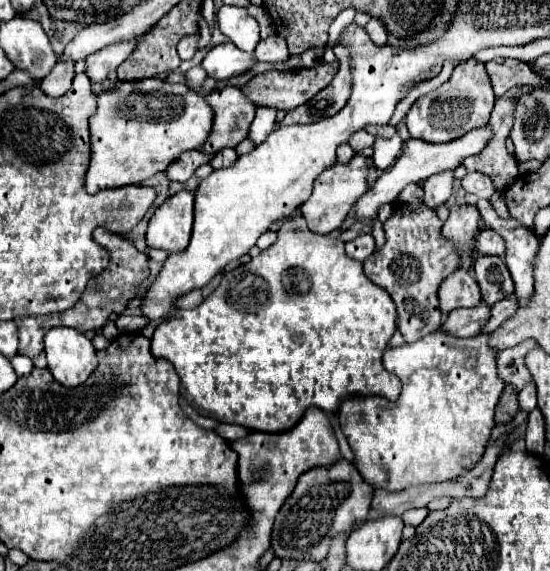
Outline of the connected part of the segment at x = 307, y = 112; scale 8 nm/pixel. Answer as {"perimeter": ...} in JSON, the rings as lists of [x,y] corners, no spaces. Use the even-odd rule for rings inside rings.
{"perimeter":[[[337,45],[335,55],[339,57],[339,71],[335,73],[333,81],[317,93],[307,105],[301,105],[293,111],[285,113],[283,125],[297,125],[297,123],[315,123],[339,113],[347,99],[351,97],[351,53],[347,47]]]}

